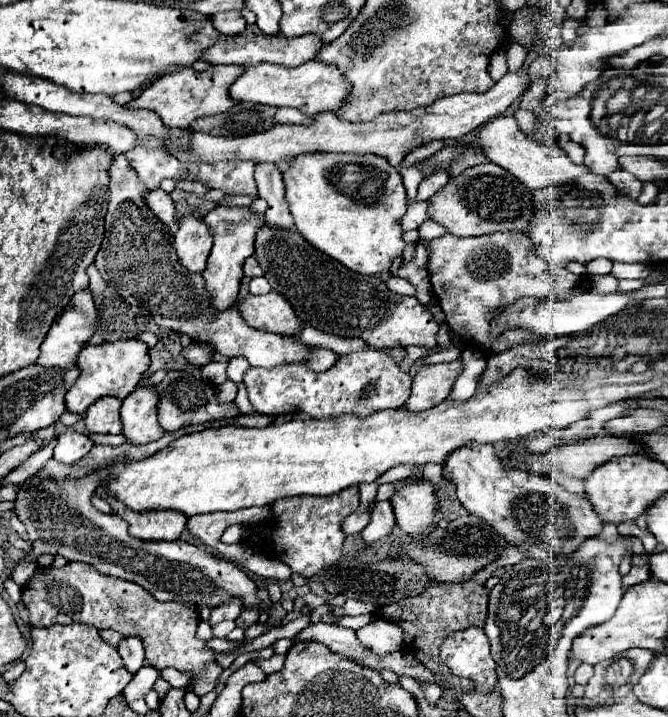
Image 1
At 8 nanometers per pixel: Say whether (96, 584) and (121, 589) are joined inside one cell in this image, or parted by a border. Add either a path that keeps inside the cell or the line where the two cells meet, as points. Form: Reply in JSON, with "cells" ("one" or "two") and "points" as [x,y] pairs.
{"cells":"one","points":[[110,587]]}

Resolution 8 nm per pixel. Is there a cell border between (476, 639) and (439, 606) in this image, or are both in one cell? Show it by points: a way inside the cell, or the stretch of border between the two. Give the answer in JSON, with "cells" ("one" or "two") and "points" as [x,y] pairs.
{"cells":"two","points":[[448,668],[441,661],[439,655],[442,642],[450,634],[458,630],[464,630],[465,627],[477,626],[483,628]]}

